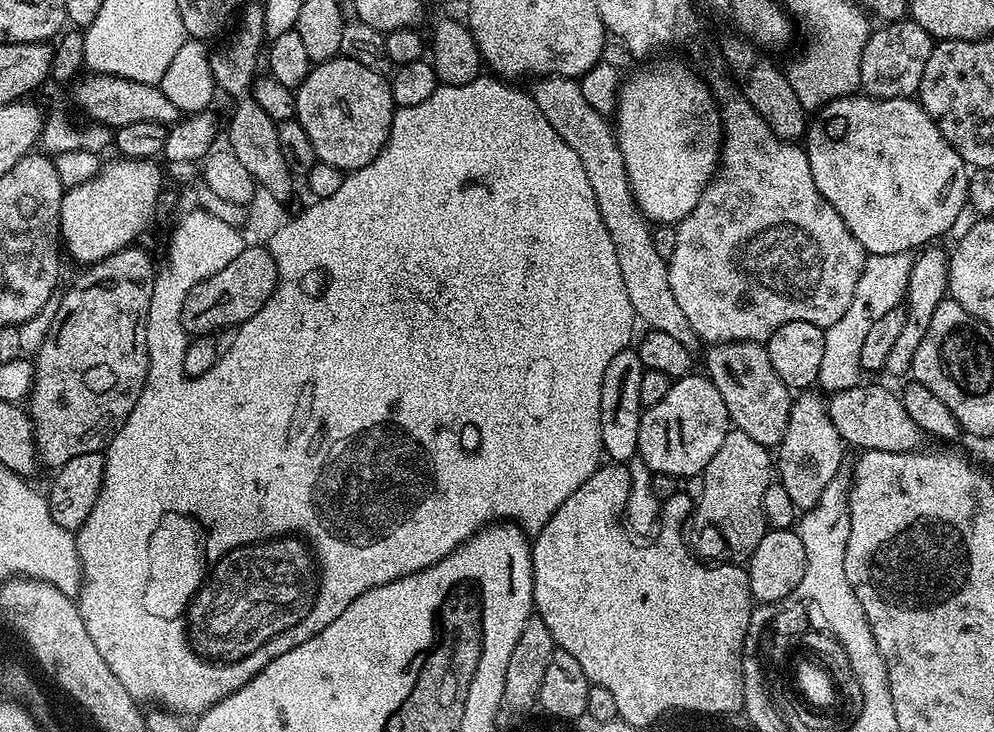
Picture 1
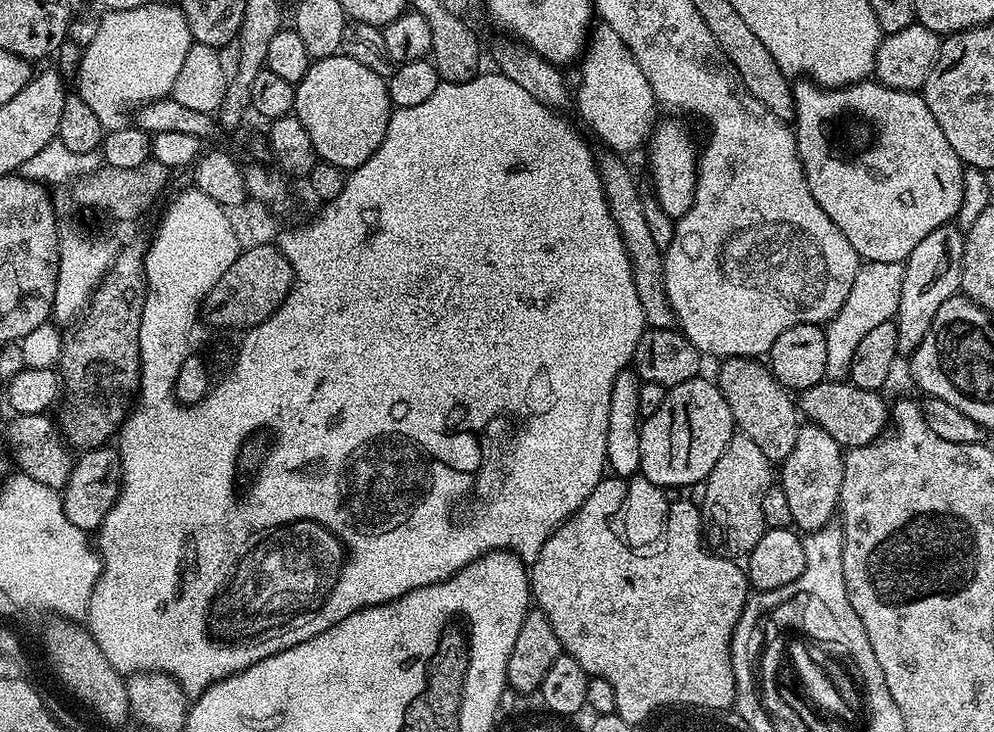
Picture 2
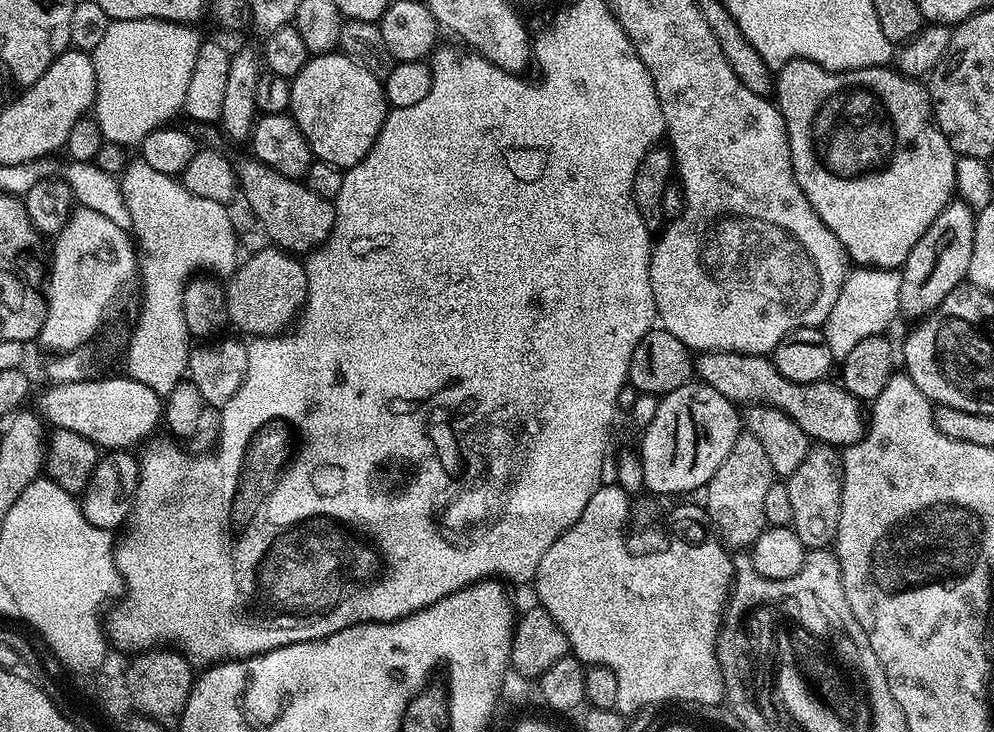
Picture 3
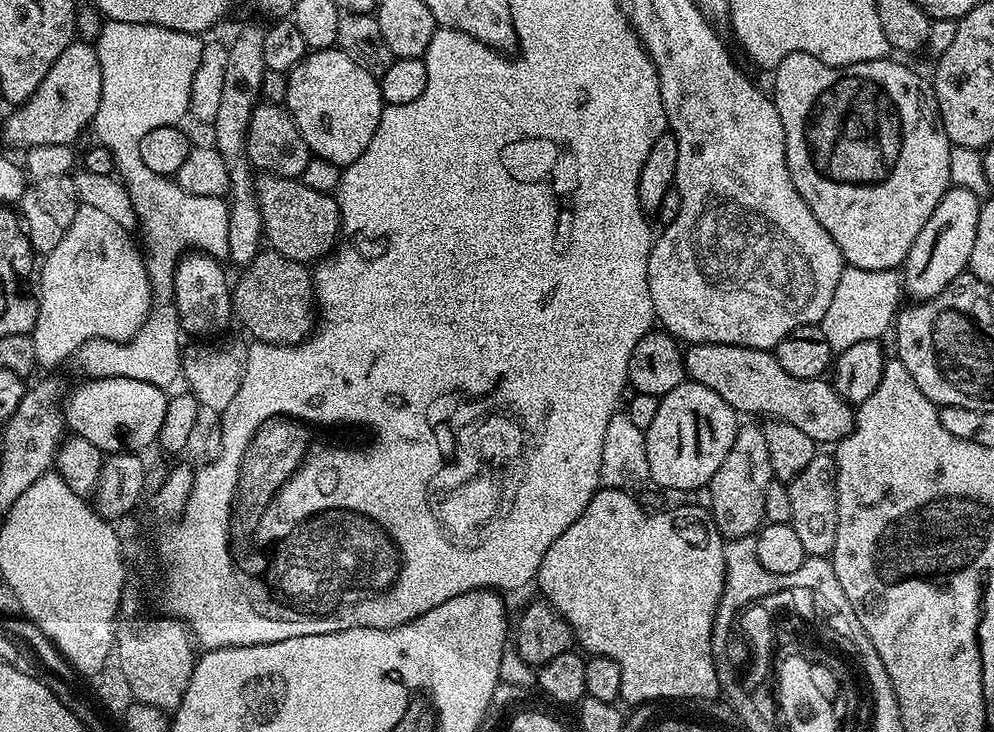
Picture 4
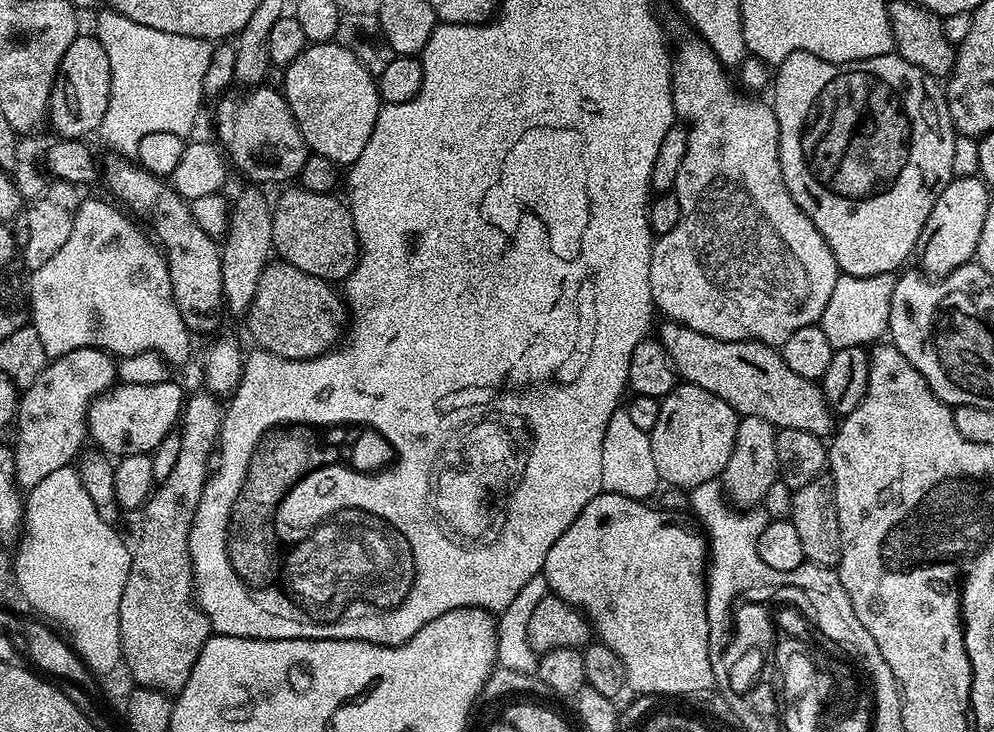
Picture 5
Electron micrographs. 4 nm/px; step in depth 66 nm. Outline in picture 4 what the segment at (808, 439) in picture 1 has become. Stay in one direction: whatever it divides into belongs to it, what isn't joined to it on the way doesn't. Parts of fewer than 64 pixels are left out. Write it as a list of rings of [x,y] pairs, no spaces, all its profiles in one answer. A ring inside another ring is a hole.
[[[818,454],[793,480],[787,481],[792,508],[790,518],[792,529],[802,542],[805,557],[831,557],[838,530],[838,502],[836,501],[836,457]]]

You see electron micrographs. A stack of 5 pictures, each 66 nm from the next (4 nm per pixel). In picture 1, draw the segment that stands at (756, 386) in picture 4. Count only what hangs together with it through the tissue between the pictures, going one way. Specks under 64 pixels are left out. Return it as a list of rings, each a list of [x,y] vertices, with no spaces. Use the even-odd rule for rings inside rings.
[[[866,384],[831,393],[827,401],[830,422],[834,424],[834,430],[838,430],[845,445],[852,447],[853,444],[856,450],[866,452],[870,450],[910,452],[919,449],[920,440],[922,441],[920,427],[900,405],[899,395],[880,384]]]

